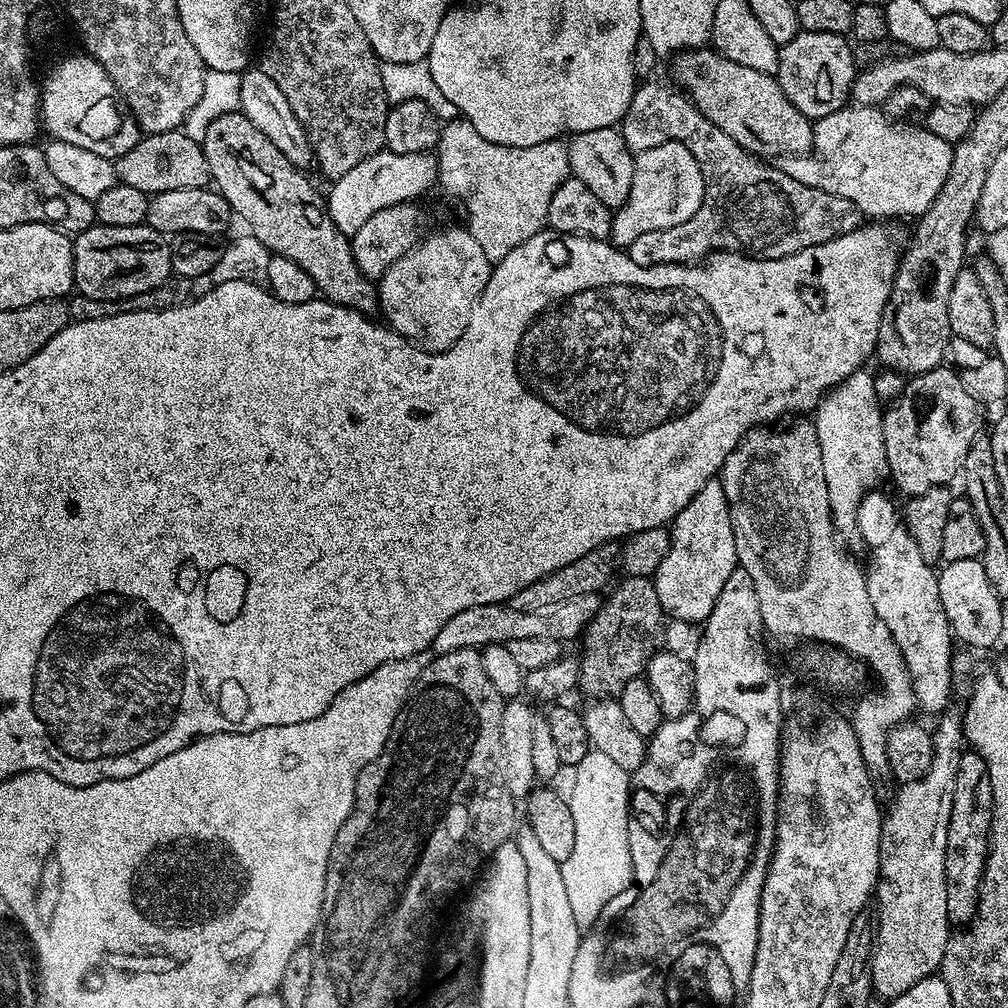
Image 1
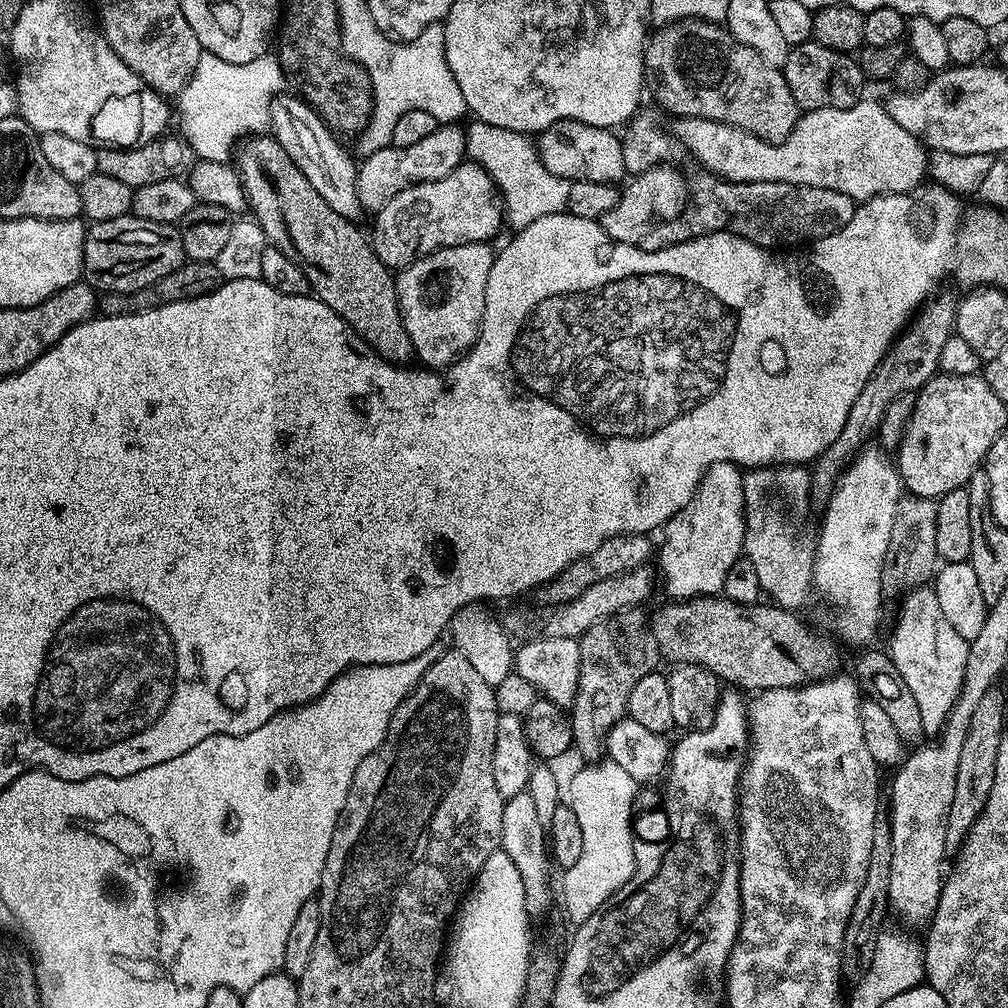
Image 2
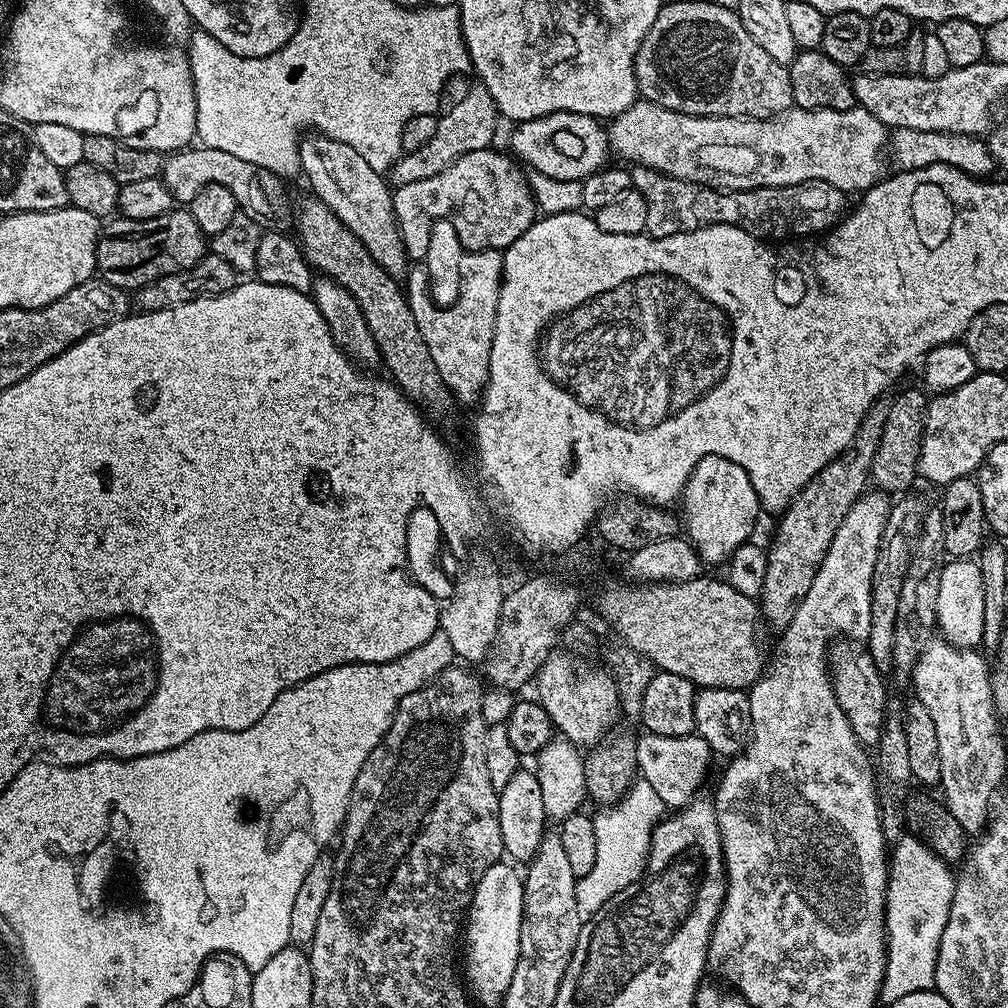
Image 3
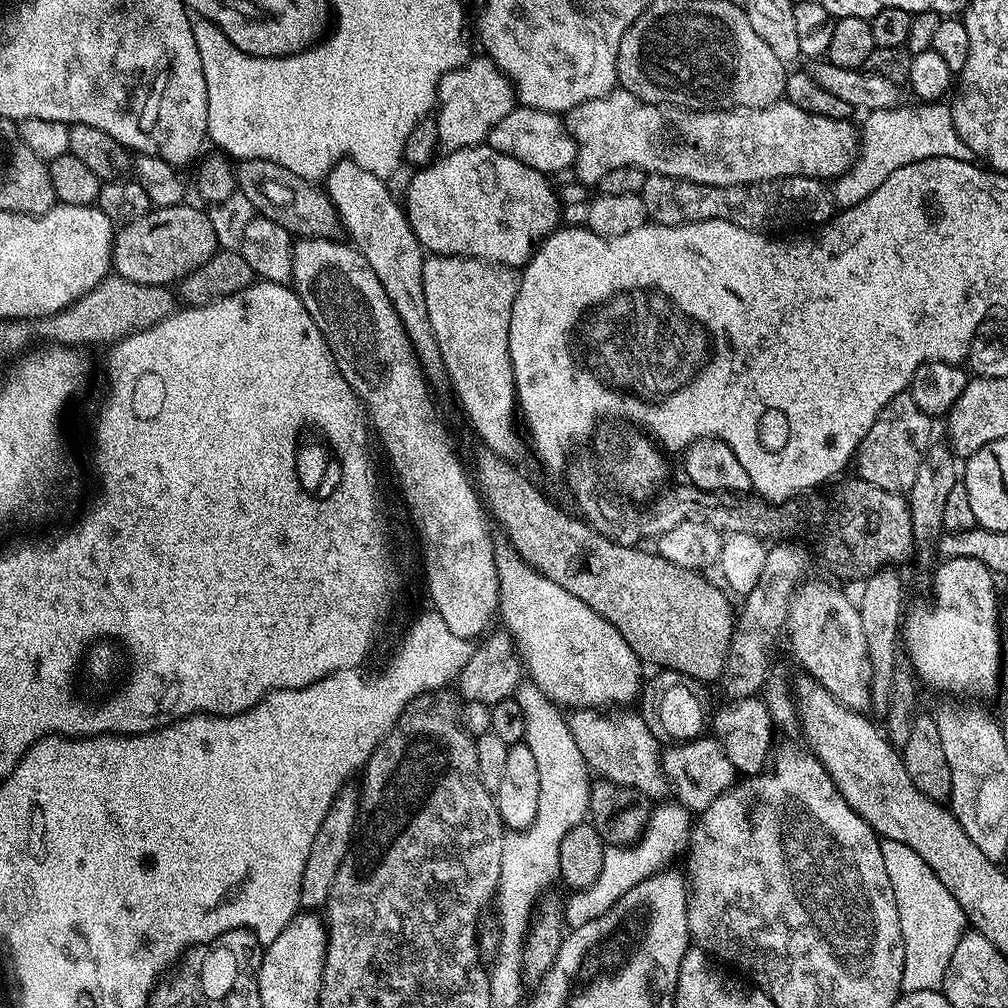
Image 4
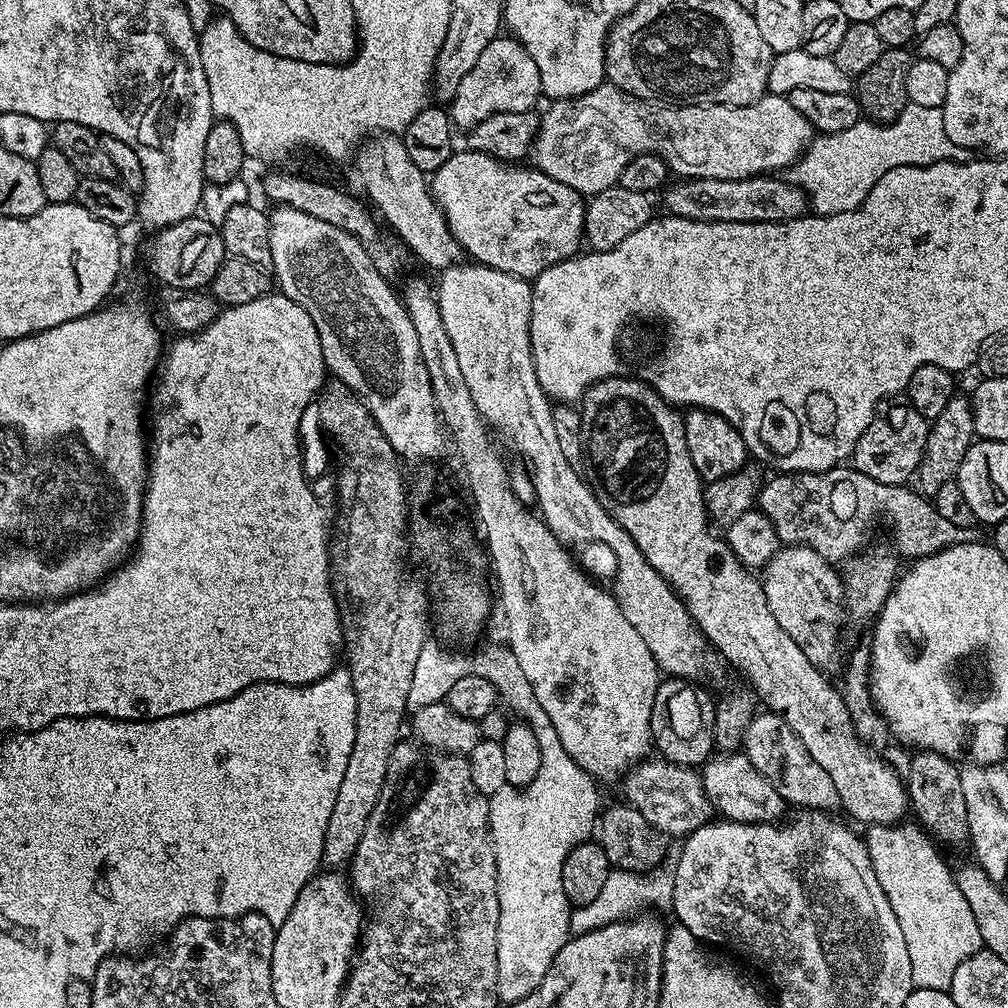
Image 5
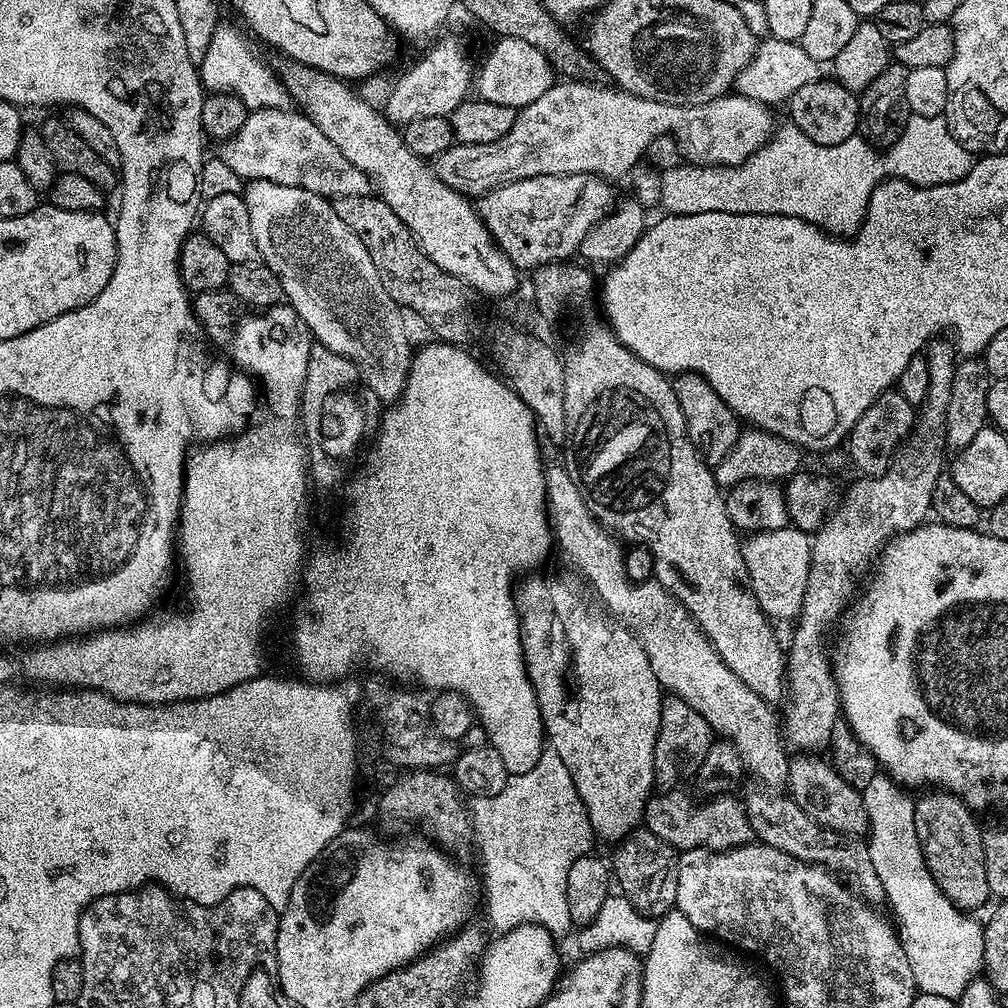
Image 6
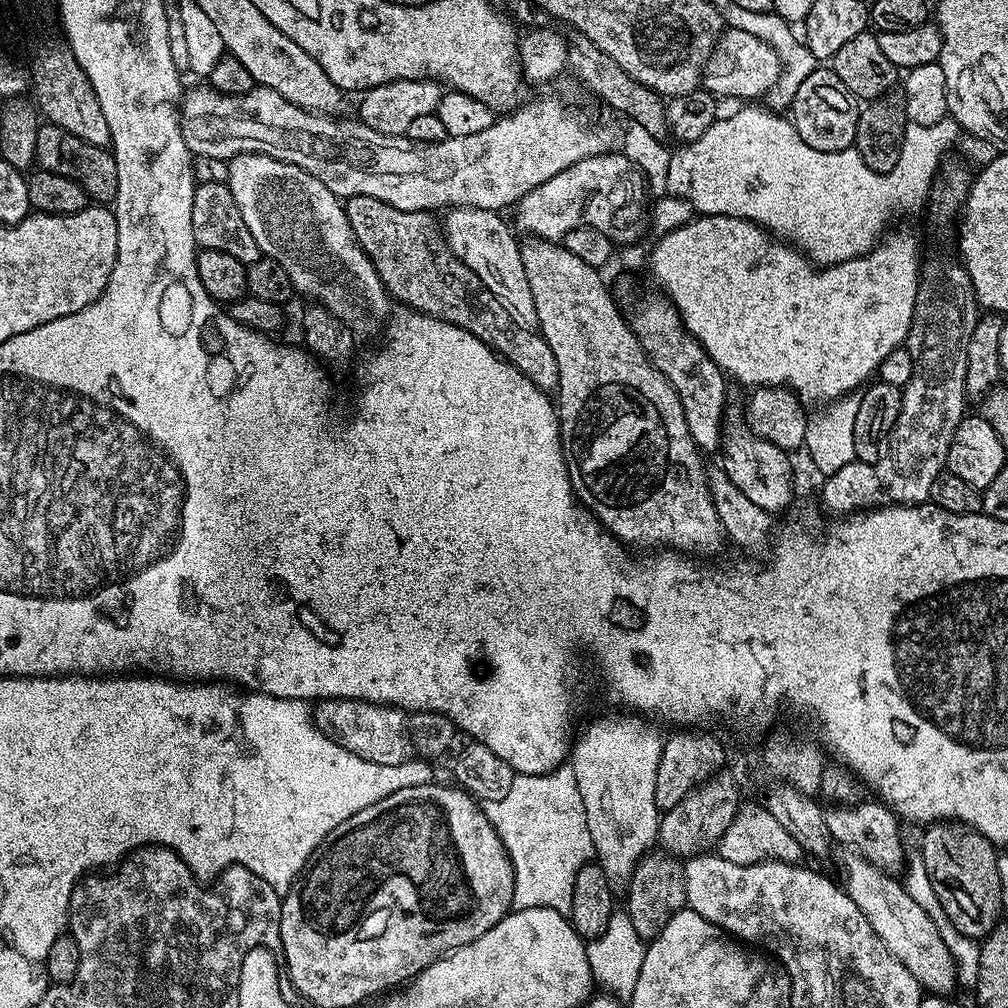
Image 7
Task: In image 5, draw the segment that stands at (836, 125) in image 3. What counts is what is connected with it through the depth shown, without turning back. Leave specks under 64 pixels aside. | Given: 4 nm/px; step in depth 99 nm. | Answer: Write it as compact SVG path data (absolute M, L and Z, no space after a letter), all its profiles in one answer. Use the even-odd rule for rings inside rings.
M605 82L586 94L566 98L565 100L553 100L547 106L549 108L545 110L544 116L542 112L542 115L539 117L536 125L536 137L532 140L530 149L530 159L532 158L530 160L531 167L536 168L540 172L545 172L550 178L554 178L566 186L570 186L575 192L579 192L585 198L597 196L598 193L607 188L617 187L626 162L638 158L644 152L649 152L651 156L657 156L665 160L669 169L680 178L691 178L694 180L746 180L750 176L776 174L779 173L779 168L785 167L784 169L787 169L795 164L803 156L804 149L808 147L808 143L811 142L814 135L810 122L806 122L806 118L802 118L802 114L798 114L798 110L794 110L794 106L790 106L788 97L777 96L775 94L765 94L753 104L747 104L746 106L730 106L729 104L678 104L675 102L639 100L638 97L622 91L621 88L616 88L612 84Z

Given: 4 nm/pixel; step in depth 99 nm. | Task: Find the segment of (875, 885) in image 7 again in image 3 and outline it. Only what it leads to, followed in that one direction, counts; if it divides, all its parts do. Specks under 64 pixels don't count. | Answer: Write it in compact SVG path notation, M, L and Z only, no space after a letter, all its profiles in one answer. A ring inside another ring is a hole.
M645 731L644 736L637 735L636 767L639 779L650 782L650 787L662 798L665 809L679 810L689 802L697 799L700 787L704 784L704 775L708 772L708 759L713 759L714 753L709 744L701 736L689 734L686 736L663 736Z

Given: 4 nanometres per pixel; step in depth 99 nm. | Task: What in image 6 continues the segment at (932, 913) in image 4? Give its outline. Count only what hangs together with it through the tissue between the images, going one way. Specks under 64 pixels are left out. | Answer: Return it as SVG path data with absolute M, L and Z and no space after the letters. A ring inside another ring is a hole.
M883 770L877 771L876 776L870 778L870 782L866 782L862 785L864 805L866 806L866 812L870 821L870 827L866 833L866 843L870 850L870 862L874 862L874 870L878 870L878 879L884 887L887 907L892 907L892 912L896 915L894 922L898 927L900 944L906 950L906 958L910 962L910 970L914 974L914 982L916 983L917 989L926 994L938 994L938 998L950 998L951 1000L959 1001L962 990L966 990L966 986L970 986L970 982L981 975L984 966L984 930L981 921L978 922L972 917L975 915L969 914L967 911L956 907L956 904L940 889L938 882L933 878L928 869L926 858L924 857L924 848L920 845L918 834L914 831L914 806L916 805L916 801L911 795L908 797L908 792L909 789L907 787L897 784L896 781Z

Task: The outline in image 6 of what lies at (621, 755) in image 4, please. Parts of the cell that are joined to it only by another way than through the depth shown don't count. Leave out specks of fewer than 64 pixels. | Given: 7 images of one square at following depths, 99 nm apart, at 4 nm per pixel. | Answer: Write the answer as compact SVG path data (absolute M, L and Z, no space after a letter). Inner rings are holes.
M668 790L659 796L653 795L644 807L643 823L647 831L654 833L658 838L662 838L670 846L678 850L687 850L689 848L714 848L717 850L727 850L729 848L739 848L740 845L749 843L753 839L752 824L748 821L748 812L739 799L735 800L732 794L716 794L705 804L695 804L690 797L680 790Z

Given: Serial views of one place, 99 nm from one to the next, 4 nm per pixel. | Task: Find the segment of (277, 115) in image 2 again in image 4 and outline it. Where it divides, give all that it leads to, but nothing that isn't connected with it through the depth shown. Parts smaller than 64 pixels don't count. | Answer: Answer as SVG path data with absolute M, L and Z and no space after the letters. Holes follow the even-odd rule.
M347 158L338 161L328 171L326 177L326 191L330 202L336 207L336 212L340 216L343 231L346 236L348 232L349 237L347 236L347 239L360 251L362 258L366 258L370 270L374 270L374 274L378 274L378 282L382 282L382 290L386 290L398 318L404 324L408 341L412 343L412 350L420 362L420 370L424 379L433 389L447 389L449 387L448 375L446 374L446 366L442 362L442 350L438 350L438 342L434 338L434 332L426 314L426 294L424 293L426 249L418 242L418 238L408 221L408 213L404 211L401 201L397 197L396 200L392 197L392 192L387 188L388 186L385 181L370 174L370 170L362 170L362 166L358 166Z

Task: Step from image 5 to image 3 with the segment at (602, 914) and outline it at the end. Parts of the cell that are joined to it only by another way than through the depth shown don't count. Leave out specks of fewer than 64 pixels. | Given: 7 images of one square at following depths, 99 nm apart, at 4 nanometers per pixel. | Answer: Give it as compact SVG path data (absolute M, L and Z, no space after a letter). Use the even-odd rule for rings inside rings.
M641 779L633 783L622 799L611 806L601 807L599 811L600 813L595 813L594 816L594 830L598 838L598 858L594 858L594 866L590 874L579 877L576 881L578 914L581 921L589 920L591 916L598 914L598 910L602 910L602 906L606 906L606 902L610 902L614 894L626 890L626 886L630 886L637 878L644 875L644 867L648 865L648 851L652 845L652 832L666 815L662 798L658 798L658 794L650 787L650 782Z

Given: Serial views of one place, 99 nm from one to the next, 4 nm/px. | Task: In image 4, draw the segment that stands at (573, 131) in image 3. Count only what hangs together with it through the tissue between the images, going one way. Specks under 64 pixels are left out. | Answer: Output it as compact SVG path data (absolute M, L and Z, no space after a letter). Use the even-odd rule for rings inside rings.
M516 106L510 114L490 129L486 143L488 147L498 150L498 154L506 154L510 158L545 174L564 172L567 168L569 171L576 162L576 143L572 135L568 133L568 127L564 125L563 119L555 112L538 110L537 108Z

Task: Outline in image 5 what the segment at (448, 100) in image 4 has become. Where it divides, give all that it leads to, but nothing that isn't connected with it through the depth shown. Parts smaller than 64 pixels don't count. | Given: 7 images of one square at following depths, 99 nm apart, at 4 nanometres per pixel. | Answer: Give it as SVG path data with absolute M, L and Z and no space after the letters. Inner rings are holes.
M499 36L482 50L481 57L464 75L448 106L455 127L467 130L494 113L524 113L531 111L541 95L541 78L534 58L515 37Z

